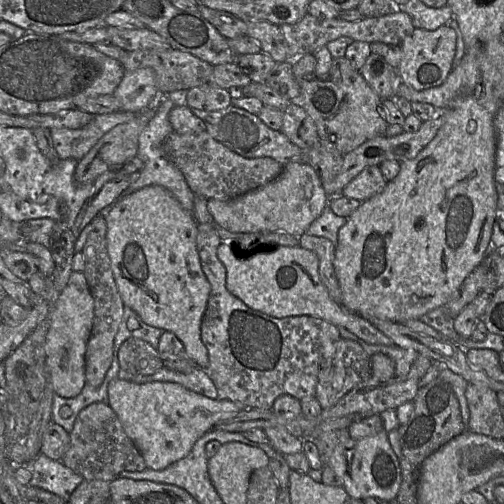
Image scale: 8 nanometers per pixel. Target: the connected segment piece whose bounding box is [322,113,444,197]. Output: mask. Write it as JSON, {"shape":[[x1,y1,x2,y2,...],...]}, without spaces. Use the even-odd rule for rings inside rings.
{"shape":[[439,113,433,119,423,122,420,129,416,132,404,131,394,137,377,136,366,141,355,150,343,155,343,163,340,172,332,182,322,184,324,190,329,197,337,196,341,194,341,191,348,183,369,166,380,166,380,164,386,160,402,162,415,158,420,151,433,140,443,123,443,116]]}

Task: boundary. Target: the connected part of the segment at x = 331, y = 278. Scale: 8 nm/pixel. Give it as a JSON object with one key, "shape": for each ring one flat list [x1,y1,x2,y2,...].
{"shape":[[306,233,299,237,298,245,317,255,320,279,327,288,331,299,337,304,341,304,341,289,334,270,335,245,327,238]]}

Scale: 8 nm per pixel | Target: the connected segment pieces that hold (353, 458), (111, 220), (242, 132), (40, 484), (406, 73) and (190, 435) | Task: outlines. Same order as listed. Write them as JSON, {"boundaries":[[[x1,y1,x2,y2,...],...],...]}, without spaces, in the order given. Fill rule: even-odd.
{"boundaries":[[[385,430,360,439,349,438,338,444,326,465,329,465,342,480,342,487,350,498,363,500,375,497,390,502,396,498,399,491,401,483,399,460]],[[150,185,118,199,106,216,106,224,107,251,111,261,114,279,124,305,134,310,146,324,174,333,184,344,189,357,196,362,199,368,206,370,209,365,209,352,201,338,201,325,207,308,211,285,202,270,197,249,198,224,192,213,186,211,167,189,159,185]],[[230,105,217,111,192,109,195,116,204,121,206,131,218,142,245,158,271,157,286,165,292,160,302,160,303,152,280,131,273,130,260,118,247,110]],[[39,454,29,464,32,477,28,485,55,494,68,501,72,492,84,481,81,475,66,467,61,461]],[[448,25,436,30,415,28,401,43,402,60,397,68,401,81,415,90,441,86,453,69,456,42,456,31]],[[116,378,108,386,107,403,148,469,163,470,186,457,198,439,217,424,237,416,244,406,227,399,210,399,179,383,135,383]]]}

